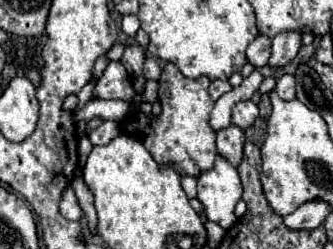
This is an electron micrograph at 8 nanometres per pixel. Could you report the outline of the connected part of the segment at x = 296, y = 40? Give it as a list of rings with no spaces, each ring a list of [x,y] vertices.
[[[299,30],[281,32],[273,38],[273,54],[269,60],[269,66],[287,66],[301,48],[301,34]]]

